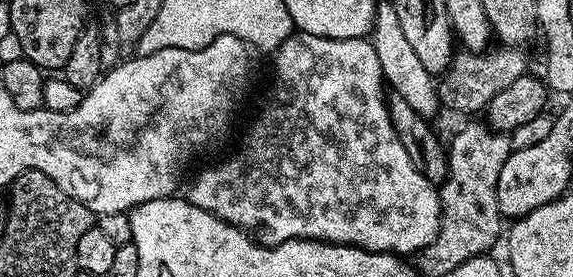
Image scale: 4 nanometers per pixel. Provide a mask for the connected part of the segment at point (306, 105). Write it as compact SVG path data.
M292 33L273 53L275 59L275 80L271 83L271 100L263 107L263 112L251 123L247 136L239 143L239 148L228 159L207 167L195 175L191 188L185 197L197 209L205 209L221 221L253 233L254 238L265 247L276 247L290 239L317 239L321 243L344 243L346 247L363 247L366 251L386 251L400 257L411 257L432 243L439 234L441 205L436 184L417 173L417 165L409 161L409 153L398 140L390 121L385 98L385 80L381 73L381 61L377 61L377 49L373 49L370 38L330 39L316 35Z

